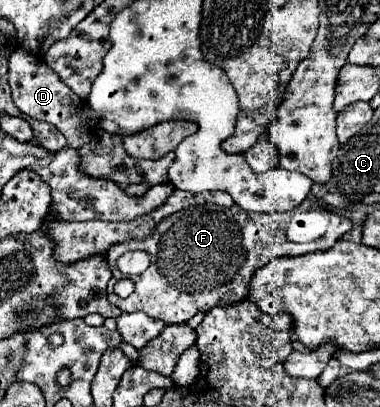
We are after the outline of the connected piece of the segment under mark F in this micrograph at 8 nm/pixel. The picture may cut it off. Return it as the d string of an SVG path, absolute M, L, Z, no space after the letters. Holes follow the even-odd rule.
M306 199L294 211L286 211L286 213L250 213L250 211L240 209L238 205L234 205L230 209L216 207L212 211L208 211L204 205L202 205L202 209L200 207L182 209L178 213L172 213L170 217L162 219L160 225L156 227L156 231L150 237L146 237L144 241L142 239L140 241L124 241L124 243L108 249L106 259L112 269L112 279L108 281L108 301L112 305L116 305L120 311L128 311L128 313L144 311L148 317L160 319L168 325L170 323L186 323L200 309L210 309L210 307L216 307L218 303L228 303L228 301L232 301L232 303L242 301L248 295L248 281L250 281L252 273L258 267L262 267L264 263L276 259L276 257L286 257L286 255L296 257L296 255L306 255L306 253L314 253L314 251L326 251L352 227L354 227L354 223L350 219L346 219L334 211L328 211L310 199ZM130 249L148 251L152 257L152 265L142 275L128 277L134 281L136 289L126 299L120 299L112 291L114 283L124 277L120 273L116 261L120 255L124 255Z

